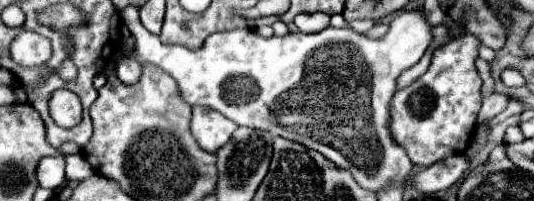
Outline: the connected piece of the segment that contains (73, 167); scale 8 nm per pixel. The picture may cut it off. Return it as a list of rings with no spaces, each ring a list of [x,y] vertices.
[[[71,154],[71,156],[65,158],[65,162],[67,162],[65,176],[67,176],[67,180],[71,180],[73,184],[75,184],[75,182],[81,182],[81,180],[85,180],[85,178],[89,178],[89,176],[95,174],[83,154]]]

